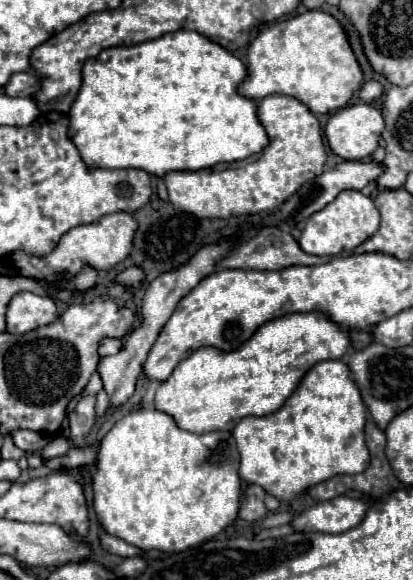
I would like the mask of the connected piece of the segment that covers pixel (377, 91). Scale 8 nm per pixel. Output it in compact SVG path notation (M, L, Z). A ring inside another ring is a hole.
M371 80L362 85L359 98L366 103L371 103L380 99L384 92L383 86L378 81Z

